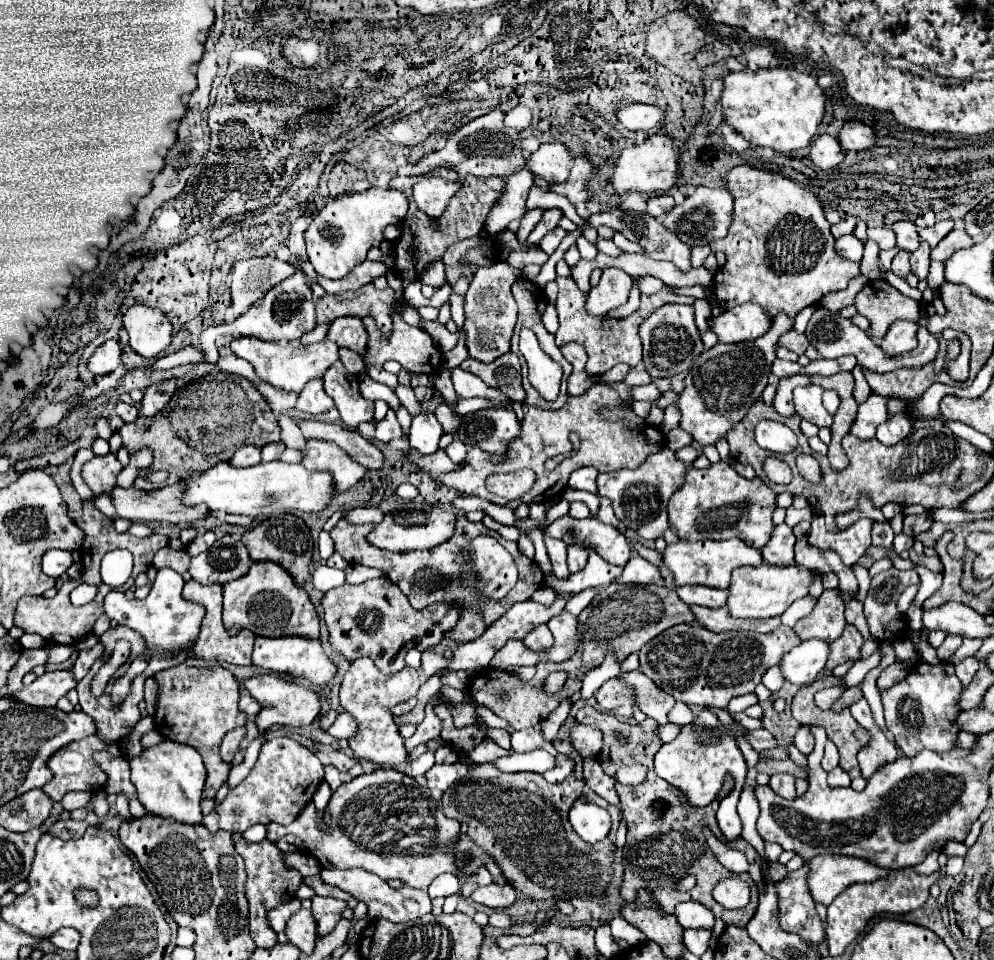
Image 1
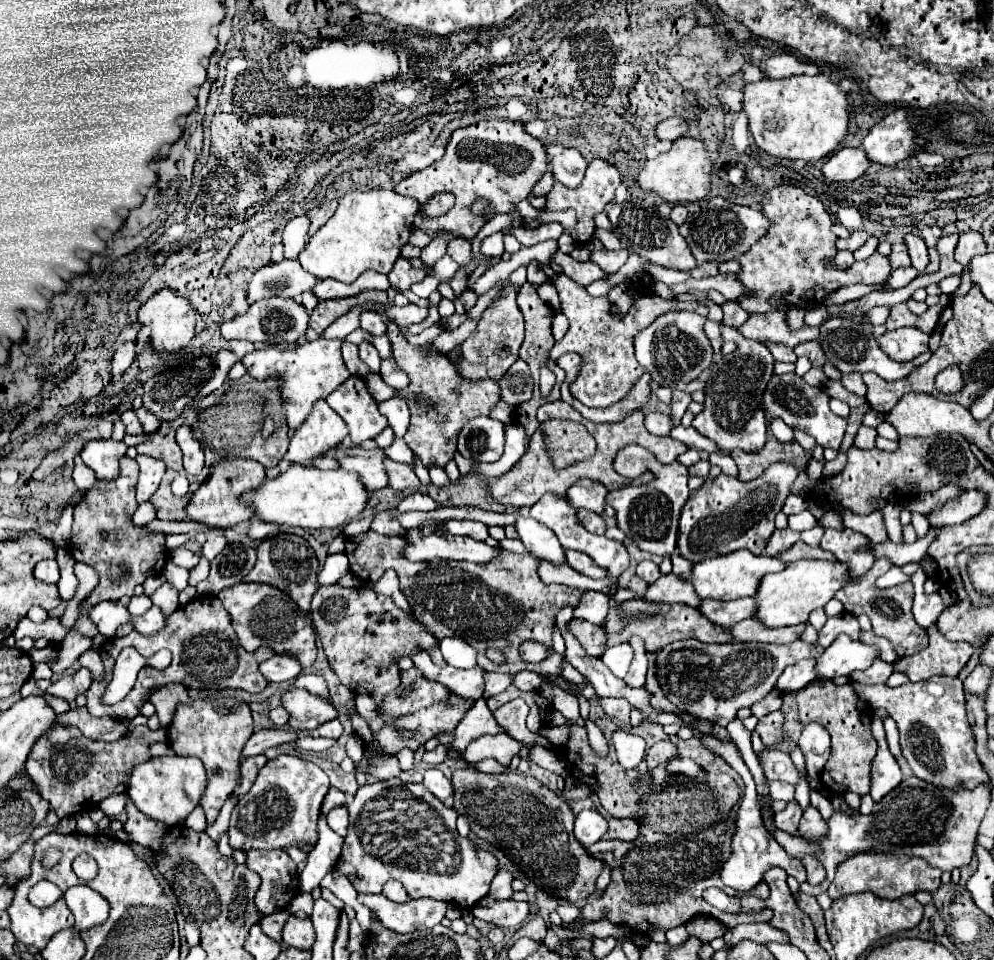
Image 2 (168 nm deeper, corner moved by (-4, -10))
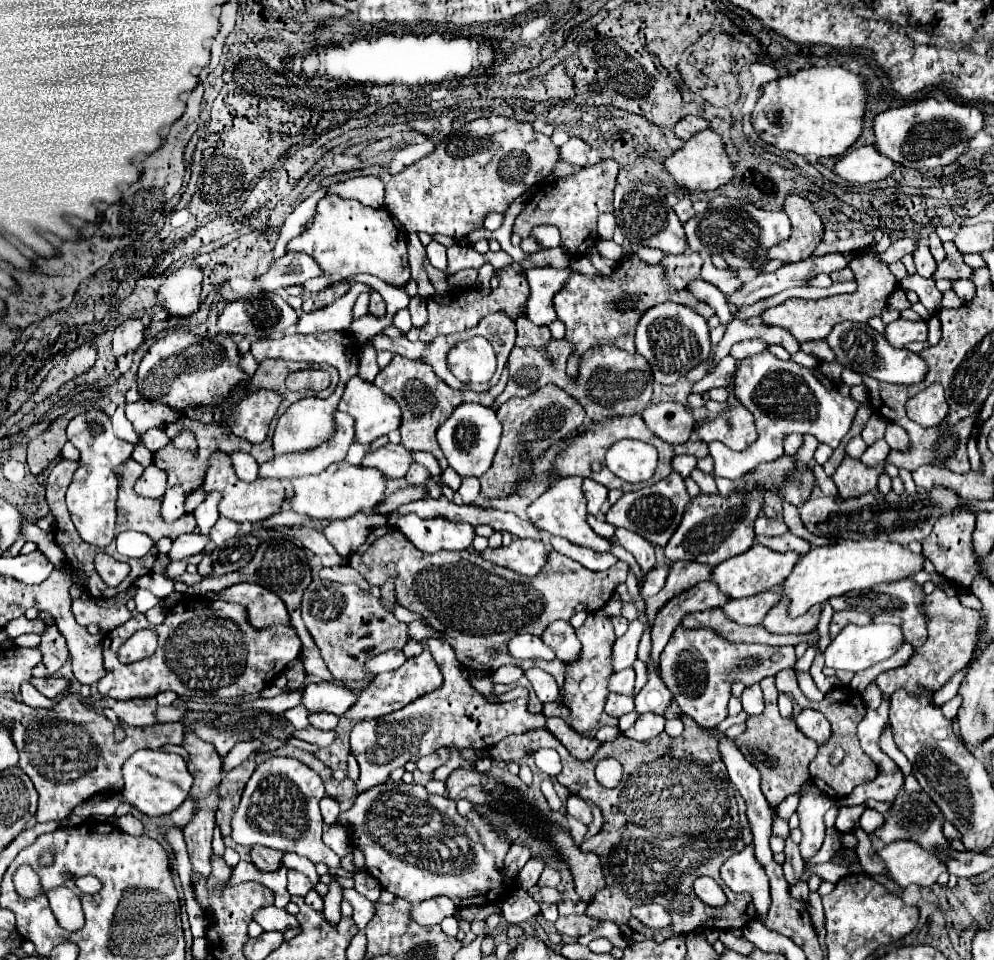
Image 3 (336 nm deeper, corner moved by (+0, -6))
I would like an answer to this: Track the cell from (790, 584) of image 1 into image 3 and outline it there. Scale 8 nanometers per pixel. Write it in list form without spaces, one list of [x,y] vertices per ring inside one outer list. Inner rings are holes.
[[[842,540],[842,542],[830,544],[830,546],[820,546],[820,548],[814,546],[808,554],[800,556],[800,560],[792,568],[790,576],[780,584],[780,596],[788,598],[788,616],[798,618],[798,616],[806,614],[806,610],[812,608],[814,604],[822,604],[824,600],[830,600],[832,596],[842,596],[848,590],[864,590],[878,582],[892,582],[898,578],[906,578],[906,576],[922,570],[922,562],[924,562],[922,554],[912,554],[906,546],[900,546],[894,542],[882,542],[882,540],[860,540],[860,542]]]

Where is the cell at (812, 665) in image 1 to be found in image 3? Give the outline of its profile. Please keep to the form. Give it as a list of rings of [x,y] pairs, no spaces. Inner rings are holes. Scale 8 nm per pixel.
[[[868,624],[868,626],[846,626],[826,648],[826,666],[834,670],[850,670],[850,672],[860,672],[870,668],[876,662],[882,662],[890,658],[896,650],[898,644],[902,644],[902,632],[894,624]]]

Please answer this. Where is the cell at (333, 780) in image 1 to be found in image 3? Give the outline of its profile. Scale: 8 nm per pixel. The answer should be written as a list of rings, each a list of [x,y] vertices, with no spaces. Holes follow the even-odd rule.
[[[342,824],[326,826],[326,830],[324,830],[324,842],[326,842],[340,858],[344,858],[348,852],[352,852],[350,836],[348,836],[348,832],[346,832],[346,828],[344,828]]]

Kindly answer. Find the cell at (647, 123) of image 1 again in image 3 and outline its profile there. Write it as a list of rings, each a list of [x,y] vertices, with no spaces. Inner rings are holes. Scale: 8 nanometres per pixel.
[[[684,116],[682,120],[676,122],[674,126],[674,134],[680,138],[680,140],[686,140],[690,138],[692,134],[696,134],[698,130],[704,130],[708,128],[708,122],[704,118],[698,118],[698,116]]]

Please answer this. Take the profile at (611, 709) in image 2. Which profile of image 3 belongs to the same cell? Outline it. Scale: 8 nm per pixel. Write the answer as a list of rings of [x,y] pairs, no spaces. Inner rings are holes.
[[[608,694],[606,698],[606,706],[604,712],[608,716],[620,718],[622,714],[628,714],[634,710],[634,698],[632,696],[624,696],[624,694]]]

